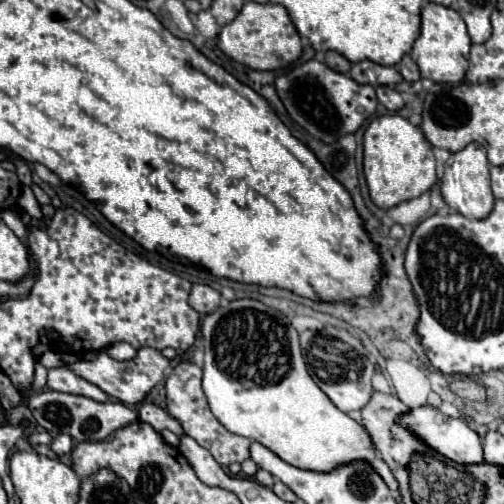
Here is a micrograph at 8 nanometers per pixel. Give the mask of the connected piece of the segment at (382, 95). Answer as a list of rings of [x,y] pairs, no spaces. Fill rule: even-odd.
[[[379,86],[379,88],[377,88],[377,100],[379,100],[387,110],[391,110],[391,112],[397,112],[397,110],[403,108],[403,98],[401,98],[401,94],[399,94],[395,88],[391,88],[391,86]]]

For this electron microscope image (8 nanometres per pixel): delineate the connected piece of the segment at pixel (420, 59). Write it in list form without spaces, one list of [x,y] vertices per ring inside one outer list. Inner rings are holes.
[[[427,2],[421,10],[421,36],[417,38],[411,50],[411,58],[417,62],[421,76],[443,84],[461,82],[469,66],[469,48],[471,48],[471,40],[459,12],[453,8],[439,6],[435,2]]]

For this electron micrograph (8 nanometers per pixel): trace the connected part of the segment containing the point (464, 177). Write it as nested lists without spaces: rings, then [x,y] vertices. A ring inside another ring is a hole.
[[[475,142],[463,148],[461,152],[451,154],[451,158],[445,162],[445,174],[441,182],[441,194],[443,200],[455,208],[459,214],[463,214],[469,220],[483,220],[493,210],[493,192],[489,184],[489,160],[483,146],[477,146]]]

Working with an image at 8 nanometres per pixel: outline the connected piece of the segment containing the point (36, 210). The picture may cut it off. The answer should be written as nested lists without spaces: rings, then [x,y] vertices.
[[[23,186],[22,193],[19,199],[19,206],[24,209],[33,219],[41,220],[43,215],[40,205],[35,198],[35,195],[29,186]]]

